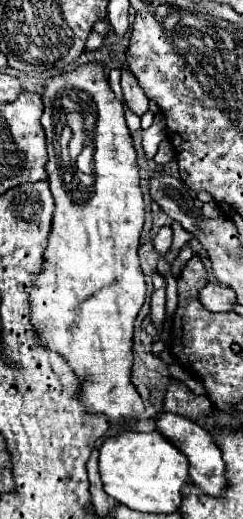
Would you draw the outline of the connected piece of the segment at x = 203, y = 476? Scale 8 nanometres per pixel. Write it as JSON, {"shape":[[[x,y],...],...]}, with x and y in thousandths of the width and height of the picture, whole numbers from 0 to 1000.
{"shape":[[[667,796],[642,807],[642,827],[667,842],[683,842],[708,857],[724,857],[765,877],[782,923],[807,938],[823,938],[856,954],[914,954],[922,950],[930,919],[922,919],[914,873],[897,869],[897,861],[881,857],[872,842],[864,842],[864,834],[840,823],[782,811],[774,803],[749,803],[749,800],[724,800],[724,796]]]}

